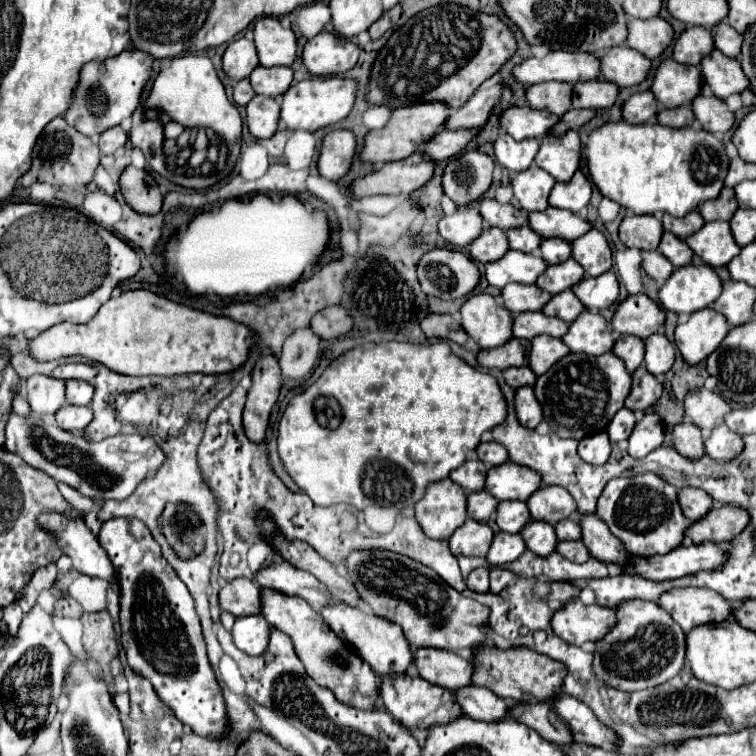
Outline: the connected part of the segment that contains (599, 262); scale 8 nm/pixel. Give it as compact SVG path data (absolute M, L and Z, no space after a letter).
M596 229L588 231L584 237L572 243L572 257L592 277L602 275L612 267L612 249L606 237Z

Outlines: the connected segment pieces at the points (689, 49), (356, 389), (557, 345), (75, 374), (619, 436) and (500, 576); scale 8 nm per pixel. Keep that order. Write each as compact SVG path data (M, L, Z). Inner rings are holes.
M688 27L674 45L674 59L684 65L700 65L700 61L712 51L712 33L704 27Z
M446 341L434 345L364 343L334 359L310 389L290 399L280 419L278 451L290 477L316 505L346 503L358 511L368 505L404 509L416 505L430 483L458 469L468 451L480 445L480 435L502 425L506 415L508 405L496 379L456 357ZM326 397L338 403L342 421L318 421L322 409L316 409L316 401Z
M540 335L532 339L532 357L530 357L530 369L536 375L546 373L554 363L558 363L562 357L570 353L568 345L564 345L556 337Z
M64 363L52 371L52 375L58 379L80 379L80 381L88 381L88 383L92 383L96 373L98 373L96 367L84 365L84 363Z
M620 409L620 413L616 413L616 417L610 421L608 425L608 435L610 435L610 441L612 443L618 443L618 441L624 441L630 437L632 429L636 425L636 417L630 409Z
M490 569L490 593L500 593L514 579L512 571Z

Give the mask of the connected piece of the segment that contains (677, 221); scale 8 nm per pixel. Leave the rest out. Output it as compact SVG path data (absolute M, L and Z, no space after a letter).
M696 211L696 213L688 213L688 217L672 217L672 215L664 215L662 219L664 223L664 229L674 233L676 237L680 239L686 239L690 237L692 233L696 233L698 229L704 227L704 219L702 215Z

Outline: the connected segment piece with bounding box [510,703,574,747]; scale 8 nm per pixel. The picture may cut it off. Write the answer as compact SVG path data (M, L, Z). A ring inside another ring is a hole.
M520 703L510 709L510 717L540 733L544 739L562 747L572 745L574 737L566 721L562 721L550 703Z

